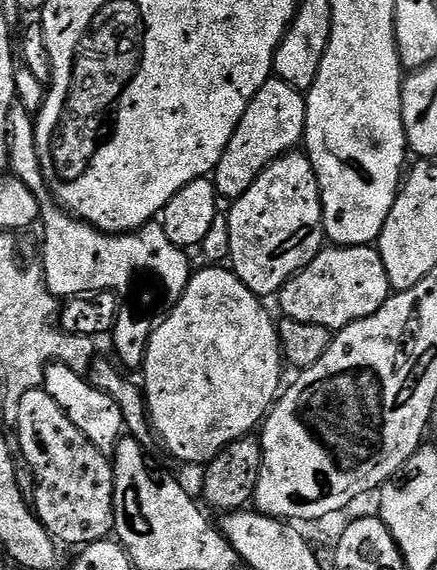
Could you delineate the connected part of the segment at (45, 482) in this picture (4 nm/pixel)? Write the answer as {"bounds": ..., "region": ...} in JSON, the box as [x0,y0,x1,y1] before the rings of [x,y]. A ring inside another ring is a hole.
{"bounds":[17,387,115,547],"region":[[[42,387],[33,391],[25,391],[25,395],[21,395],[21,407],[17,407],[17,430],[19,432],[21,448],[24,452],[22,460],[31,468],[31,473],[35,476],[36,483],[39,484],[35,489],[35,501],[33,497],[35,516],[50,531],[51,536],[55,538],[56,542],[63,544],[64,541],[67,545],[84,547],[93,544],[95,541],[110,538],[115,528],[115,470],[112,462],[109,460],[108,454],[102,453],[97,447],[93,447],[93,443],[89,443],[89,439],[85,439],[85,435],[81,435],[81,431],[77,431],[77,427],[73,427],[73,423],[69,423],[65,411],[61,411],[61,407],[57,407],[57,403],[53,403],[53,399]]]}

